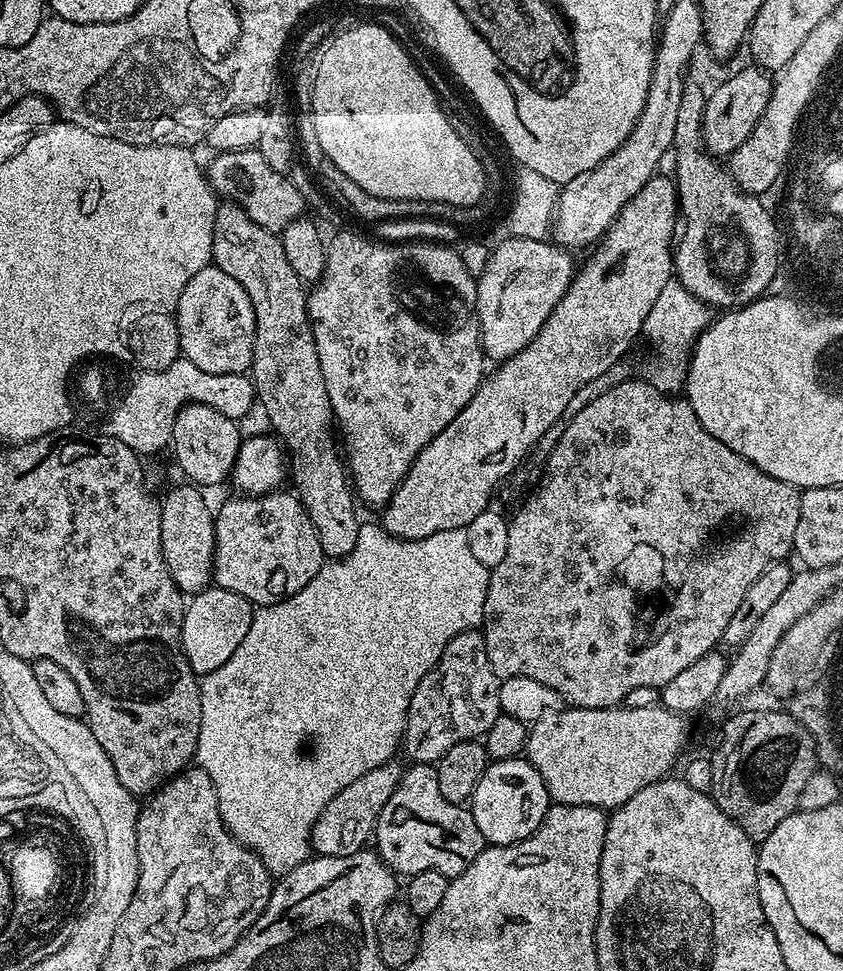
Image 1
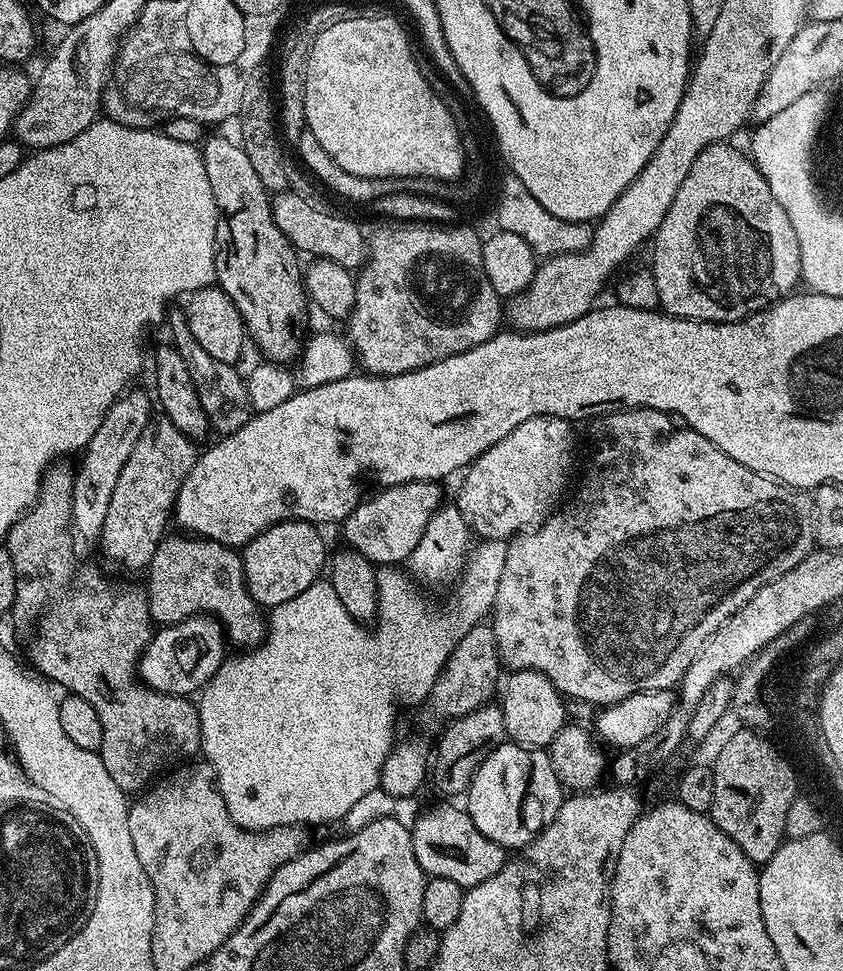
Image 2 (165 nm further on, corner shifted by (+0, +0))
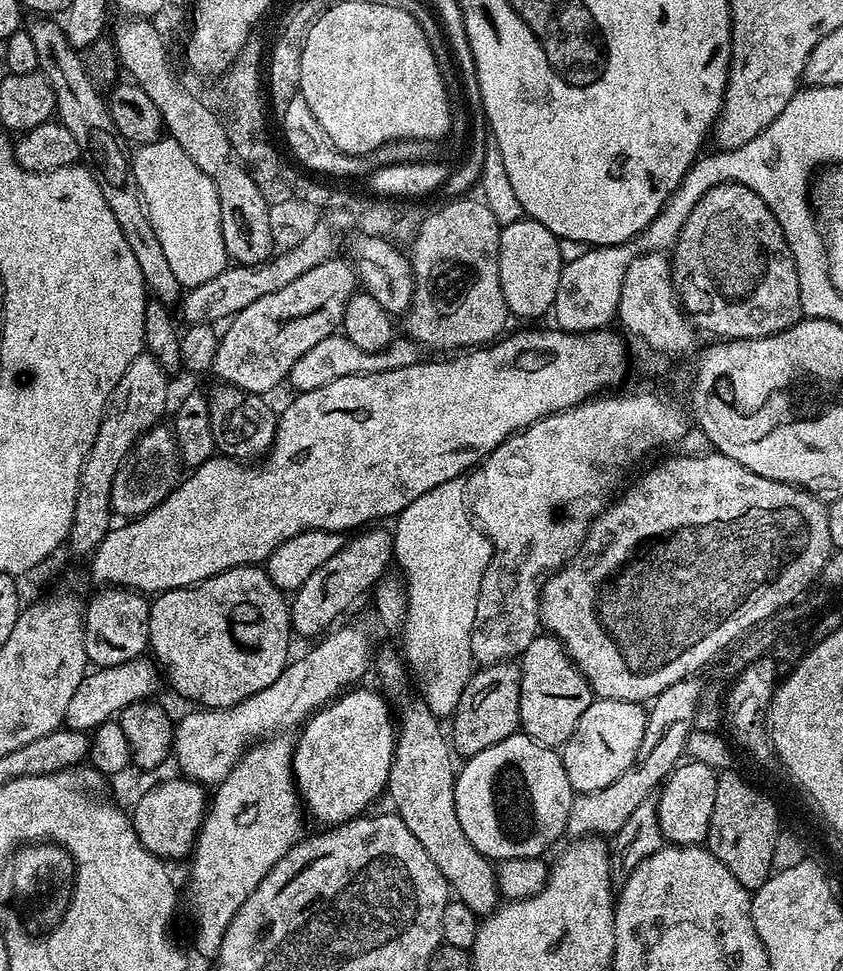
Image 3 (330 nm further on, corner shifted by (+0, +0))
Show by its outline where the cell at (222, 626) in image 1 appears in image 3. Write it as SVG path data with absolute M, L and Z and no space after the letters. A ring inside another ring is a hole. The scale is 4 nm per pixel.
M139 658L137 660L122 662L121 665L97 667L89 671L78 682L78 690L70 698L70 706L66 706L64 724L76 732L91 733L102 722L115 717L123 708L132 704L147 701L160 688L162 676L157 665L151 659Z

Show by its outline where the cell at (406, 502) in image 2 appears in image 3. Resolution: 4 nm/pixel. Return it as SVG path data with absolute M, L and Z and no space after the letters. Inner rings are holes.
M372 526L360 530L345 543L343 548L329 558L323 566L318 566L306 582L296 589L290 600L292 631L297 637L319 637L327 633L337 623L336 620L364 591L375 589L379 580L389 571L388 563L394 560L392 532L384 526ZM369 531L369 532L368 532ZM356 536L356 537L355 537ZM336 620L336 621L335 621ZM320 632L320 633L319 633Z

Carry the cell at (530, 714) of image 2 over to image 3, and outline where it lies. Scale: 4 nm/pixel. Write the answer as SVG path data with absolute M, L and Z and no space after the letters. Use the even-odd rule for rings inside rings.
M538 634L530 646L526 646L523 656L519 657L520 681L520 728L523 735L536 740L548 748L559 749L574 734L574 726L578 726L578 718L586 714L594 699L592 687L586 682L586 678L576 669L576 664L568 657L568 651L562 646L562 642L551 634Z

